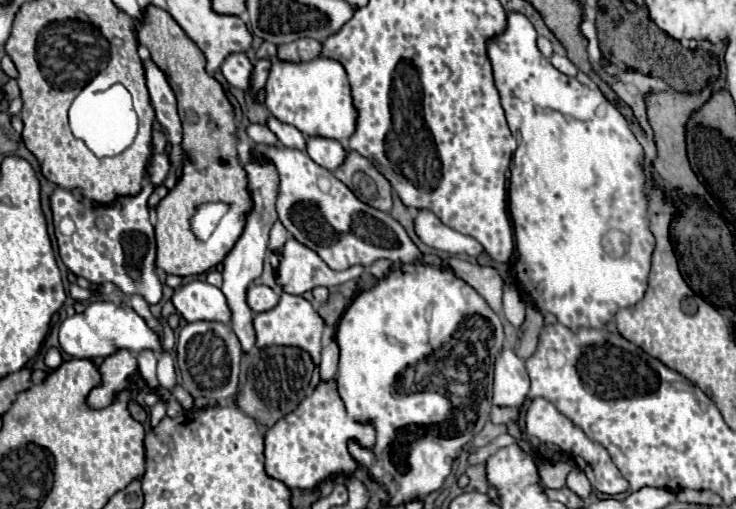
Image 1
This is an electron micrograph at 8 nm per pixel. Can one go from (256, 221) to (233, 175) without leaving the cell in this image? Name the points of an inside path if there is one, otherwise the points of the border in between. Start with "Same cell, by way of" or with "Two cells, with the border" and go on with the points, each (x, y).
Two cells, with the border (223, 263), (226, 255), (234, 248), (240, 235), (244, 232), (245, 218), (253, 209), (248, 174), (243, 164)

